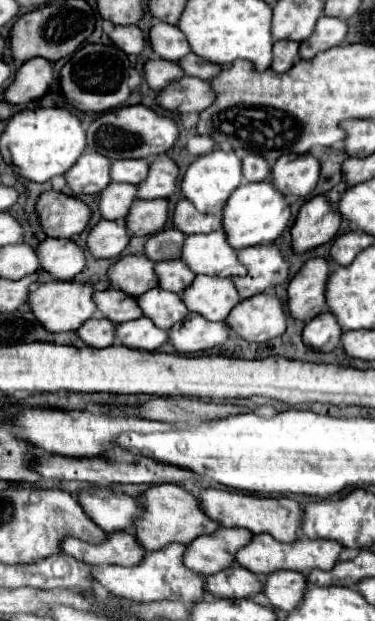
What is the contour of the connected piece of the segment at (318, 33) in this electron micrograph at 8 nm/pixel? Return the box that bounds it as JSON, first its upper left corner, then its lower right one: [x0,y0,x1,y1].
[300,17,348,59]

